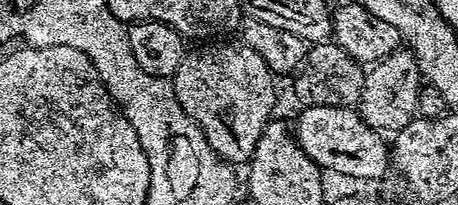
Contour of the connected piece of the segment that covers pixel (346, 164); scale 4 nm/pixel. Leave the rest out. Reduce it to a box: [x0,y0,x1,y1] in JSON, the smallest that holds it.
[294,105,390,181]

